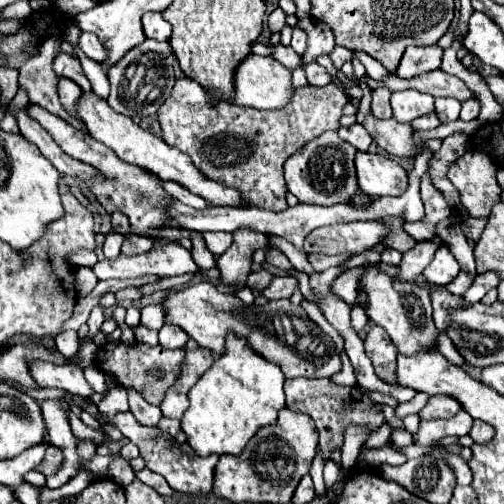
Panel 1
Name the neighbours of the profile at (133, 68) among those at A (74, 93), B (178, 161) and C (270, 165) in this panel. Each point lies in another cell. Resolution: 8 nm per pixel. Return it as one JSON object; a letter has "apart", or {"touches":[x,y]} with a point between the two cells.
{"A":"apart","B":{"touches":[116,111]},"C":{"touches":[168,96]}}

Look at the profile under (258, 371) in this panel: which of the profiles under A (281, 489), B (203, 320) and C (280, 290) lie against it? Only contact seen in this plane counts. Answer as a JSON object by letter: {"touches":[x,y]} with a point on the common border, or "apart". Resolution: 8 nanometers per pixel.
{"A":{"touches":[254,434]},"B":{"touches":[254,350]},"C":"apart"}

